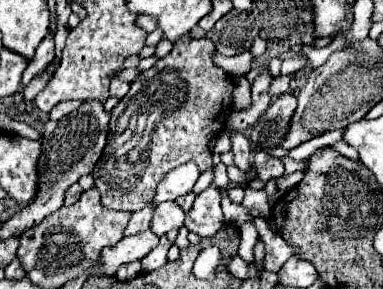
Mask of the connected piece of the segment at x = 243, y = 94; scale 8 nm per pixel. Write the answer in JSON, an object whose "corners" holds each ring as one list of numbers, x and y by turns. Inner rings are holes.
{"corners":[[240,76,234,80,234,110,246,110,250,108,252,104,252,98,250,98,250,88,252,84,246,80,246,76]]}

